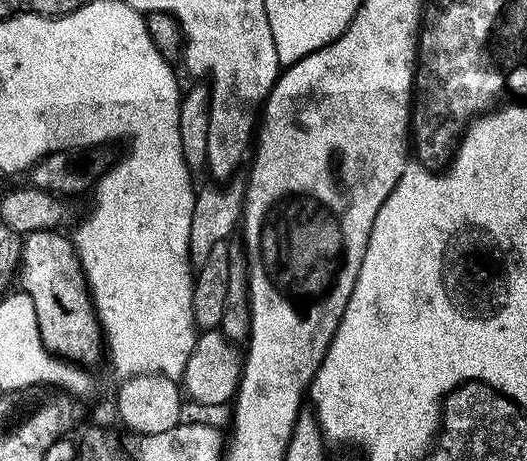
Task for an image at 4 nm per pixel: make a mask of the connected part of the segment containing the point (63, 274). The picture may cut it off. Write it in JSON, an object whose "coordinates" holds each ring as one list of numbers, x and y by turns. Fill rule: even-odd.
{"coordinates":[[35,230,22,238,22,253,18,271,18,286,23,293,29,294,36,305,40,339,46,349,58,358,72,364,88,364,102,358,102,327,92,304,92,295,88,293,88,284,84,281,84,269,80,266,80,257,76,254,73,239,64,232,56,230]]}

